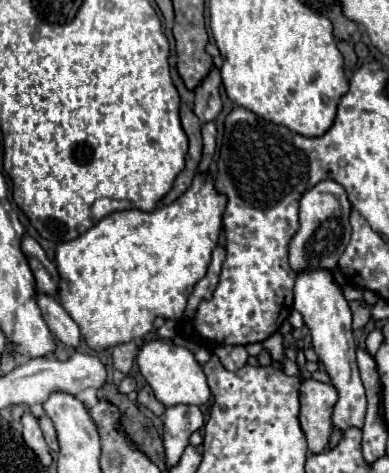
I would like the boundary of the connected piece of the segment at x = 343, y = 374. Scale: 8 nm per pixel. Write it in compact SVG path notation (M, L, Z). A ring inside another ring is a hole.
M311 272L311 276L297 276L295 282L295 310L299 310L305 316L305 326L311 332L313 348L319 356L319 362L323 364L325 372L331 378L333 388L337 390L339 398L333 406L333 428L339 432L345 432L347 428L363 428L365 420L365 388L359 378L359 368L355 360L355 340L351 330L351 310L347 300L343 298L341 288L333 282L333 276L329 272Z

